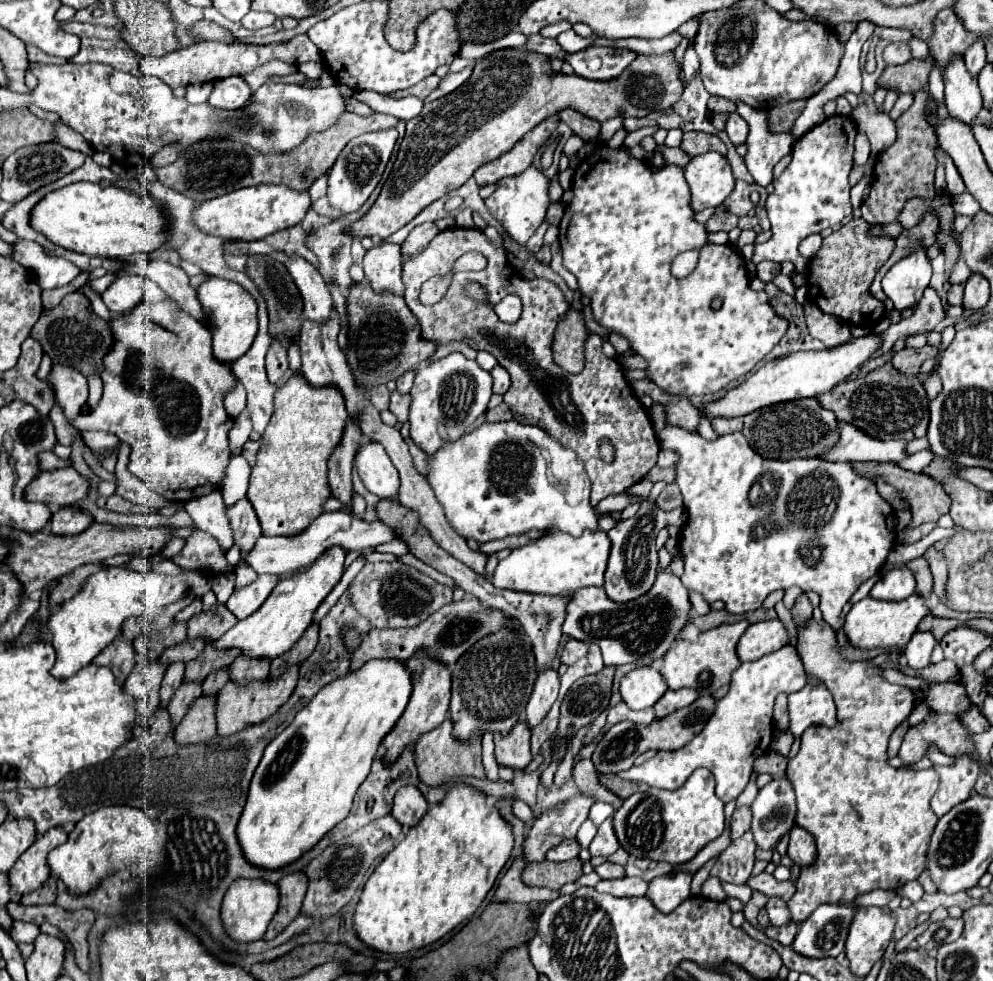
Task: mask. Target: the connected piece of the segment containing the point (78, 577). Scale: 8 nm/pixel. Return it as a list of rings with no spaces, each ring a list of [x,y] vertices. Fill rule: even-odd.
[[[82,565],[80,569],[74,569],[72,573],[64,575],[64,577],[58,581],[58,585],[52,589],[52,593],[50,593],[50,607],[60,605],[60,603],[64,603],[68,597],[76,595],[76,593],[80,591],[82,581],[84,581],[90,573],[96,573],[98,569],[100,569],[100,565]]]

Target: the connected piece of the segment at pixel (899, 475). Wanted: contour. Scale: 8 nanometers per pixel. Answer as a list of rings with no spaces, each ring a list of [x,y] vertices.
[[[856,461],[856,463],[850,463],[852,469],[862,475],[864,479],[872,479],[876,483],[878,477],[882,477],[888,485],[892,485],[900,497],[904,497],[908,503],[910,503],[910,510],[912,514],[912,520],[910,526],[915,528],[920,523],[926,523],[926,521],[936,521],[940,515],[944,515],[948,509],[950,509],[950,497],[944,493],[944,485],[932,477],[928,477],[926,473],[914,473],[914,471],[906,471],[902,467],[898,467],[896,463],[876,463],[876,461]]]

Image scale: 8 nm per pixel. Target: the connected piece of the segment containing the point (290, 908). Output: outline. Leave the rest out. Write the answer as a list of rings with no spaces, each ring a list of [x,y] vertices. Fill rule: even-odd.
[[[302,871],[284,875],[284,877],[278,881],[280,907],[278,907],[278,911],[276,911],[276,917],[272,917],[264,939],[274,939],[288,923],[292,923],[292,919],[300,913],[306,887],[308,887],[308,877],[306,877]]]

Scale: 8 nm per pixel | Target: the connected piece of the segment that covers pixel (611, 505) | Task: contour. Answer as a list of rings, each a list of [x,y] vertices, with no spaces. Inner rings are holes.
[[[622,493],[622,495],[612,495],[612,497],[606,497],[602,499],[596,509],[600,513],[614,513],[614,511],[622,511],[630,501],[640,501],[640,497],[634,497],[630,493]]]

